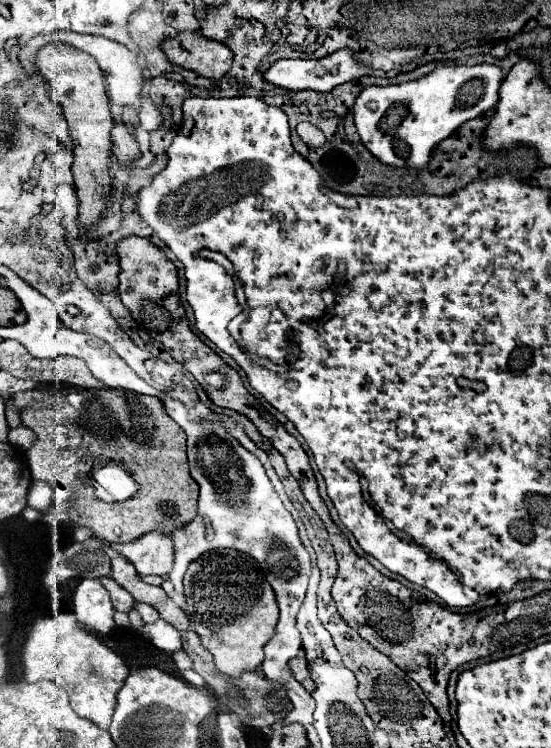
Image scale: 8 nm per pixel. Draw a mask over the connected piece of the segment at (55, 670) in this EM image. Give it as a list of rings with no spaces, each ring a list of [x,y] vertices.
[[[59,612],[49,618],[39,618],[31,624],[23,646],[23,674],[25,682],[53,680],[71,698],[71,708],[81,718],[91,720],[107,730],[111,724],[115,696],[129,676],[125,662],[109,650],[95,634],[85,630],[73,612]]]

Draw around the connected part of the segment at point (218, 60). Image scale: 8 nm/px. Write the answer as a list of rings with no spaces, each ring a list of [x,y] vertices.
[[[177,32],[161,42],[171,64],[193,70],[205,78],[221,78],[231,68],[231,52],[223,42],[199,32]]]

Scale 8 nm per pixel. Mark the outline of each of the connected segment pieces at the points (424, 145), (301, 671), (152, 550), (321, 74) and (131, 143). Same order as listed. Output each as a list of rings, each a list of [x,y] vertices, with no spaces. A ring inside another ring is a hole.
[[[491,64],[443,66],[421,80],[399,86],[369,86],[353,106],[355,126],[363,146],[391,168],[423,170],[429,166],[435,146],[461,124],[493,108],[499,100],[501,68]]]
[[[297,656],[297,658],[293,658],[293,660],[289,662],[289,668],[293,670],[295,678],[297,678],[297,680],[303,684],[303,688],[305,688],[307,692],[313,692],[313,690],[315,690],[315,682],[309,678],[307,660],[305,660],[303,656]]]
[[[147,532],[133,542],[111,544],[111,548],[121,552],[135,566],[139,576],[147,576],[147,574],[167,576],[173,568],[171,534]]]
[[[339,50],[323,60],[277,60],[265,74],[263,78],[279,88],[287,88],[287,90],[315,90],[315,92],[331,92],[335,86],[357,80],[361,76],[391,76],[389,72],[381,72],[381,70],[373,70],[367,68],[359,62],[353,60],[353,54],[345,50]]]
[[[115,120],[115,128],[111,130],[111,152],[119,162],[135,162],[139,158],[139,146],[133,134],[129,134],[123,122]]]

